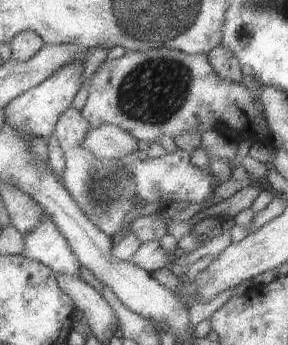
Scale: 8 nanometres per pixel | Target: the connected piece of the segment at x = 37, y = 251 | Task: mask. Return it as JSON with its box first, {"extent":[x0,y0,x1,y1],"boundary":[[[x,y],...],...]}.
{"extent":[18,207,81,275],"boundary":[[[41,207],[41,221],[33,231],[21,235],[23,251],[18,255],[39,261],[49,267],[54,273],[65,275],[77,275],[81,266],[76,256],[71,252],[69,243],[63,239],[63,235],[57,231],[53,221],[47,217],[47,213]]]}

